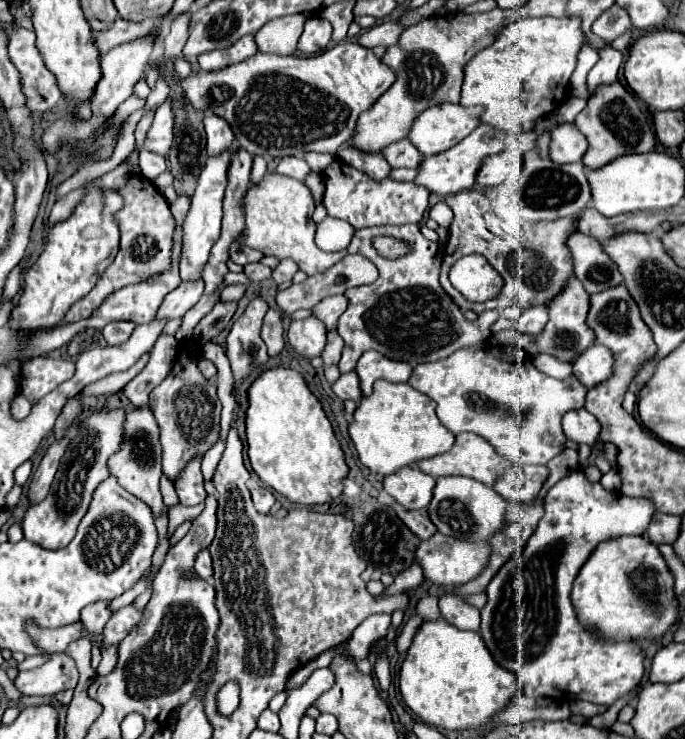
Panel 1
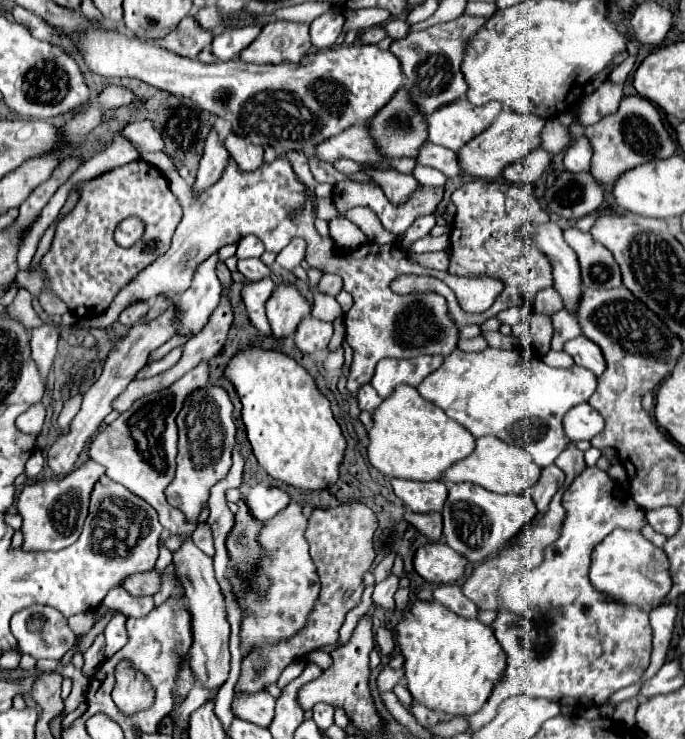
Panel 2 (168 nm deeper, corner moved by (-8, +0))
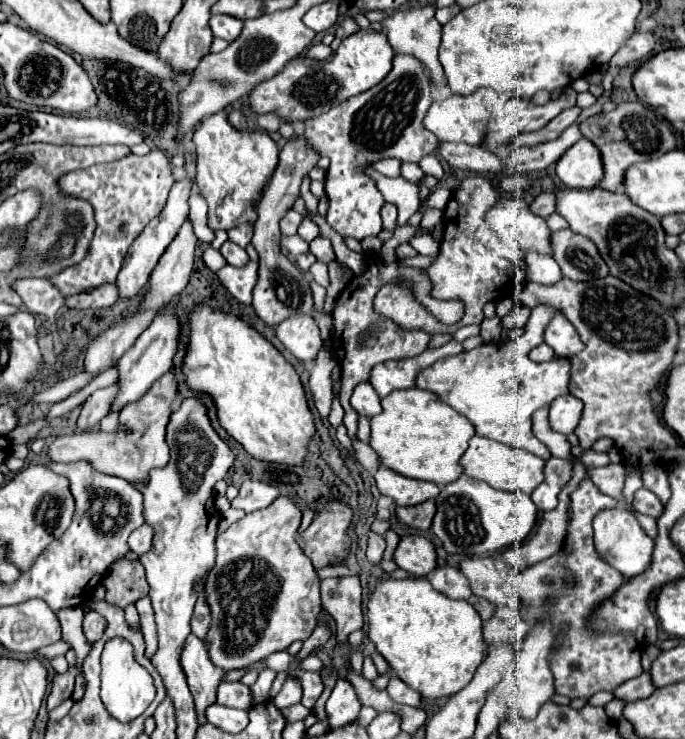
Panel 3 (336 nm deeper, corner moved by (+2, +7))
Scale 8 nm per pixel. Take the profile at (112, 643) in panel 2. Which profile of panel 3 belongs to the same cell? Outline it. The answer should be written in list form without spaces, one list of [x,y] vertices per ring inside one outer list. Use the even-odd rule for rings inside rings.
[[[86,612],[84,614],[84,620],[82,620],[82,630],[84,630],[84,636],[86,640],[100,640],[100,636],[104,634],[104,628],[106,628],[106,620],[96,614],[96,612]]]

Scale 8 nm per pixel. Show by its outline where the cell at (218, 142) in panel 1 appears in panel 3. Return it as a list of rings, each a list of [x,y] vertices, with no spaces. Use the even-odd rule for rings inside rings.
[[[190,180],[176,182],[174,188],[170,190],[170,198],[168,198],[168,204],[166,204],[164,212],[160,212],[160,216],[156,216],[144,228],[144,232],[138,236],[138,240],[132,242],[132,246],[128,248],[128,254],[126,254],[124,264],[122,264],[122,270],[120,270],[118,278],[116,278],[116,284],[118,284],[118,290],[120,290],[120,298],[132,298],[132,296],[136,296],[148,284],[148,276],[152,274],[152,270],[158,264],[160,256],[164,254],[164,250],[168,248],[168,244],[174,240],[174,236],[180,230],[182,222],[188,218],[188,210],[190,210],[190,206],[188,206],[190,188],[192,188],[192,182]]]

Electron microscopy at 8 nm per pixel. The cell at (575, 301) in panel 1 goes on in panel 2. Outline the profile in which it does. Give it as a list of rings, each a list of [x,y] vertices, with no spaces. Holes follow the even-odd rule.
[[[550,221],[540,227],[532,227],[530,223],[524,225],[524,233],[536,241],[536,247],[550,259],[552,275],[554,275],[554,289],[562,295],[564,309],[576,317],[578,299],[582,295],[582,279],[580,267],[574,251],[564,243],[562,229]]]

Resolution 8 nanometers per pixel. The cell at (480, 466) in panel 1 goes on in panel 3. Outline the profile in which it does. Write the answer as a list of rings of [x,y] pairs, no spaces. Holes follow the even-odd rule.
[[[476,434],[470,440],[470,446],[468,446],[466,454],[462,456],[460,464],[464,466],[464,474],[478,478],[478,480],[484,480],[498,490],[502,488],[502,490],[508,490],[508,492],[532,494],[534,488],[540,486],[542,480],[544,480],[544,464],[546,462],[532,452],[518,450],[518,448],[512,448],[512,446],[504,446],[504,444],[498,444],[490,438]]]

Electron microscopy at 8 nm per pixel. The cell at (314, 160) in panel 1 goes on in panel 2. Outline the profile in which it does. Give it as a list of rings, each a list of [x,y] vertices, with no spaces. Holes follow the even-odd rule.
[[[340,159],[340,161],[334,161],[332,165],[334,165],[336,171],[340,171],[340,173],[344,173],[344,175],[352,175],[352,173],[356,173],[356,171],[362,169],[360,163],[350,161],[350,159]]]

